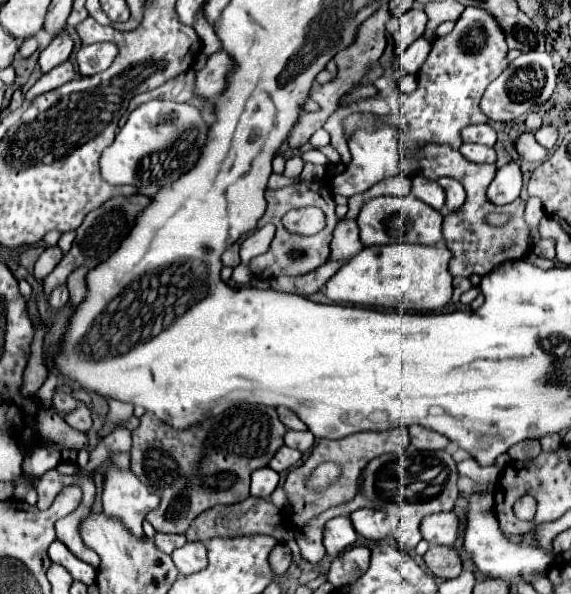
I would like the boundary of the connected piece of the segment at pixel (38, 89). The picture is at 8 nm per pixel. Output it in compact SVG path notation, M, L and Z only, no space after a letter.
M65 62L65 64L57 66L57 68L53 68L51 72L43 74L43 76L41 76L41 80L39 80L39 82L37 82L29 92L27 92L25 102L29 102L29 104L31 104L35 96L45 94L45 92L49 92L49 90L55 90L55 88L59 88L59 86L63 86L63 84L71 82L71 80L77 80L77 78L81 78L81 74L79 74L79 72L75 72L75 68L73 68L73 64L71 64L71 62Z

